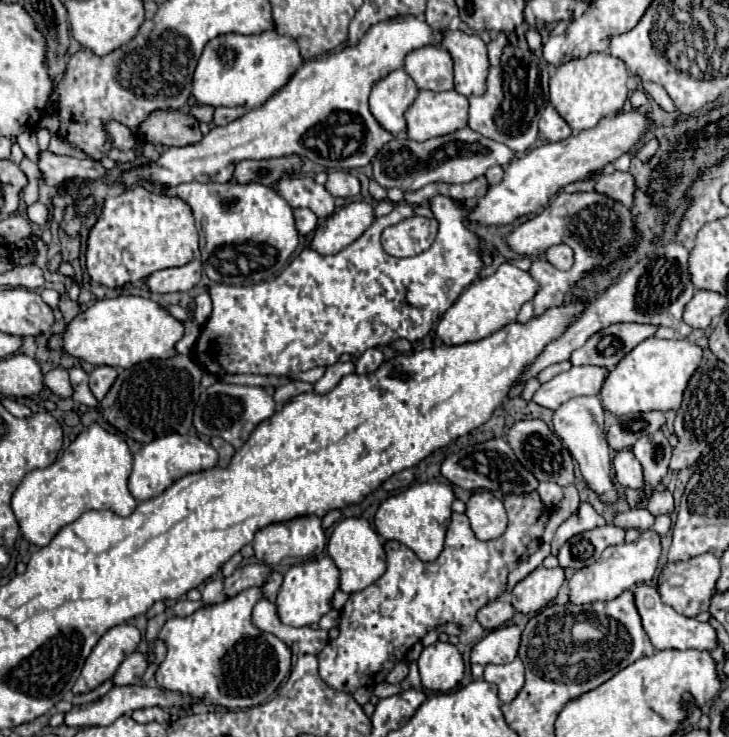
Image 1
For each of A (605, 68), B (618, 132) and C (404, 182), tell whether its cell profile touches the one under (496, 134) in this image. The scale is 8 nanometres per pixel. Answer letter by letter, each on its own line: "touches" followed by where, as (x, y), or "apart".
A: touches (548, 87)
B: touches (528, 149)
C: touches (492, 139)

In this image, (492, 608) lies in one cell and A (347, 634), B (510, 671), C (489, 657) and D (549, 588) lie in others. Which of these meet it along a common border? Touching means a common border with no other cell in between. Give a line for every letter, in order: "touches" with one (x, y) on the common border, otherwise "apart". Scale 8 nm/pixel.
A: touches (485, 604)
B: apart
C: touches (497, 627)
D: touches (511, 603)

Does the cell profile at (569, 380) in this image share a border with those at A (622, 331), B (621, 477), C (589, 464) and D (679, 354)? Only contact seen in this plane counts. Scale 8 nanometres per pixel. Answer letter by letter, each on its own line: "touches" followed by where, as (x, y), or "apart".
A: touches (590, 366)
B: apart
C: touches (575, 397)
D: touches (602, 382)

